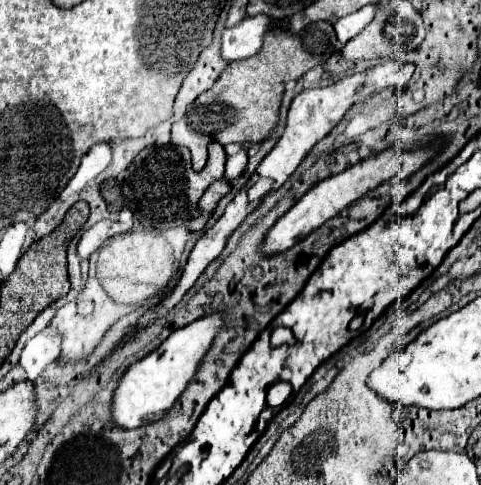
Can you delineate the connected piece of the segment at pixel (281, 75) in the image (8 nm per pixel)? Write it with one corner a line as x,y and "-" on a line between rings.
317,21
305,27
301,33
289,33
275,29
267,33
263,49
241,61
231,61
215,85
201,93
187,109
187,115
173,123
173,143
185,145
193,155
193,169
201,171
207,163
207,145
219,141
229,143
261,143
271,137
279,121
279,105
285,91
285,83
299,79
309,69
323,65
335,51
339,41
335,29
327,21

